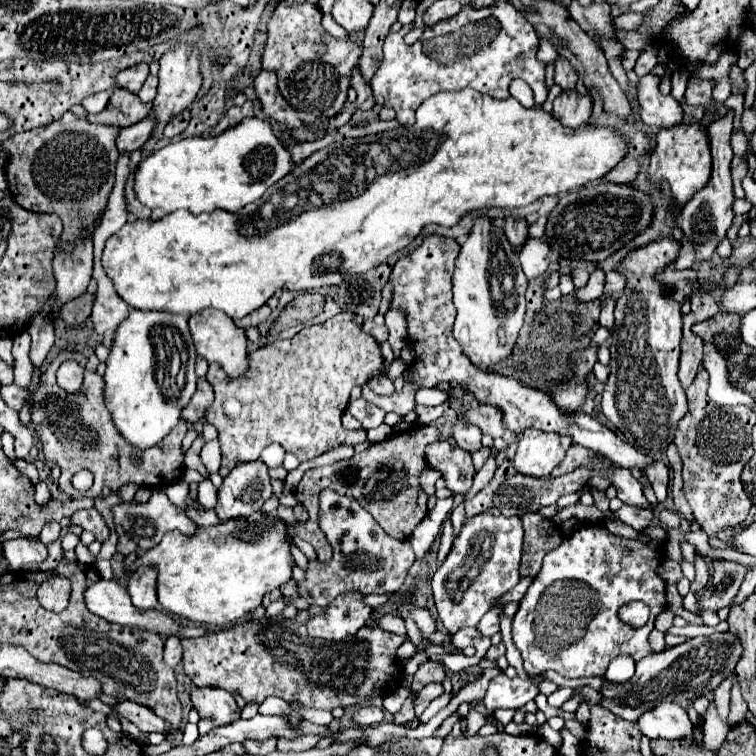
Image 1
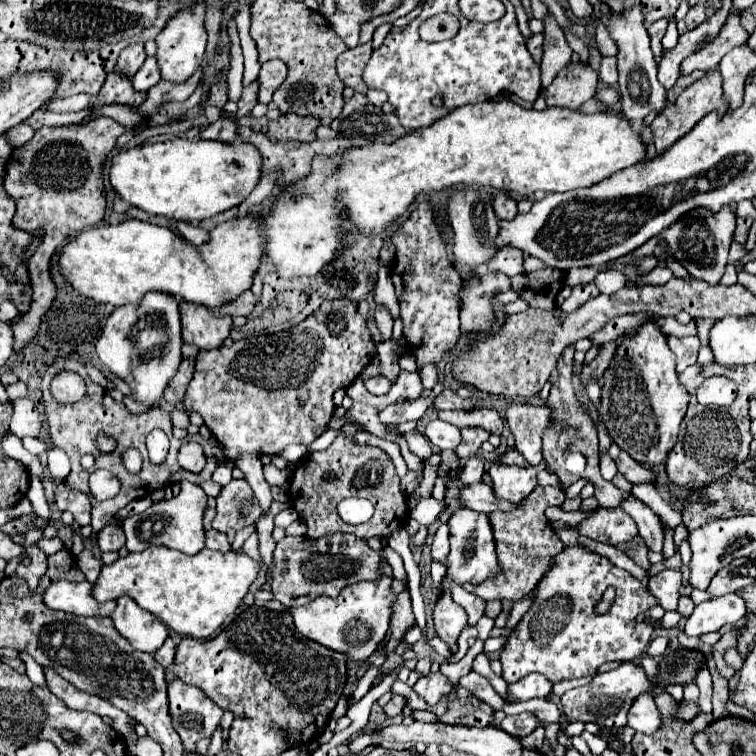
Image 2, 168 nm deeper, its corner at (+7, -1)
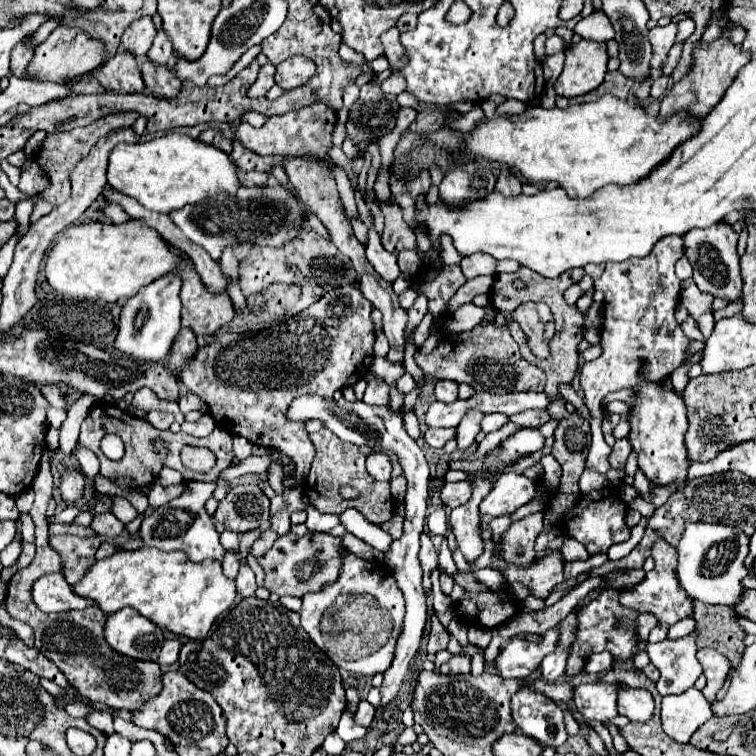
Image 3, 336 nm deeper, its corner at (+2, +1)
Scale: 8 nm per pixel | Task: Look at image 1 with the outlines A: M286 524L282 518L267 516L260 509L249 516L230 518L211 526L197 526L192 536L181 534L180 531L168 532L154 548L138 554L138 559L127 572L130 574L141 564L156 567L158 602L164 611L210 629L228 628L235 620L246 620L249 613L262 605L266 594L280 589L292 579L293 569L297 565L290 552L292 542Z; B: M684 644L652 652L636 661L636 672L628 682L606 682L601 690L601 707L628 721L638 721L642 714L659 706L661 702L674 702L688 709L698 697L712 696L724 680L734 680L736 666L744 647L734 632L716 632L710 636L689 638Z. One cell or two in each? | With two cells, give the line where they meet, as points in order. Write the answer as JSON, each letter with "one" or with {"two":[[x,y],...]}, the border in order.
{"A":"one","B":"one"}

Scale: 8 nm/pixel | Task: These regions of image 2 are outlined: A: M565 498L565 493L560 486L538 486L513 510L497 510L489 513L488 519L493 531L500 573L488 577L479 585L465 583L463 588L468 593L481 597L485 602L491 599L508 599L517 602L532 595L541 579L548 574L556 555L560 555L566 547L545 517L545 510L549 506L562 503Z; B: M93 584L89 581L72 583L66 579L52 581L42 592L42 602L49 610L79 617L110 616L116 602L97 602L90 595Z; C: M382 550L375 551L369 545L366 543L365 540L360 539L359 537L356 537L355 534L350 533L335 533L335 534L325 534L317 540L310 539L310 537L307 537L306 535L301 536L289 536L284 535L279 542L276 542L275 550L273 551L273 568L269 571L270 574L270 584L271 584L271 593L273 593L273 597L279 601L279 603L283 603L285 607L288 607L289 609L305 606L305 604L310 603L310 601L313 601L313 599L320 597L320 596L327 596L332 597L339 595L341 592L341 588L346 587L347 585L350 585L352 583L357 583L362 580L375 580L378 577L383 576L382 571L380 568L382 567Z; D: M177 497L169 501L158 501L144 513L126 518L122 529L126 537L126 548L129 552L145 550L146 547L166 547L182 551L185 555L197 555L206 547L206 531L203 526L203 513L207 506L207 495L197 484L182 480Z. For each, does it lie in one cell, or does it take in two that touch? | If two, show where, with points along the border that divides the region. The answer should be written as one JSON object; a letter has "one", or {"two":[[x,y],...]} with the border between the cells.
{"A":"one","B":"one","C":"one","D":"one"}

